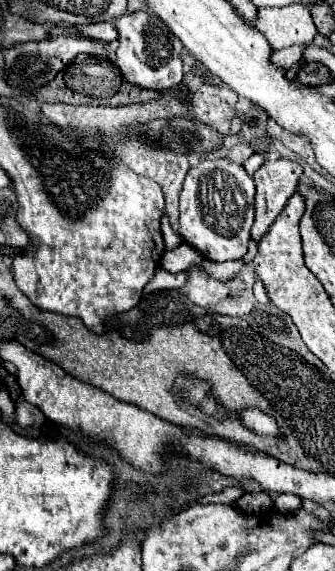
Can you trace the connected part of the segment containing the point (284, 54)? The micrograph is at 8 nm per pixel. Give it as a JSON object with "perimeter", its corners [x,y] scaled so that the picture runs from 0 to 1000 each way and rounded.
{"perimeter":[[[869,79],[869,82],[851,82],[851,86],[839,86],[839,89],[821,93],[821,107],[833,107],[833,114],[875,117],[875,114],[893,110],[893,103],[904,100],[910,82],[916,82],[916,79]]]}

